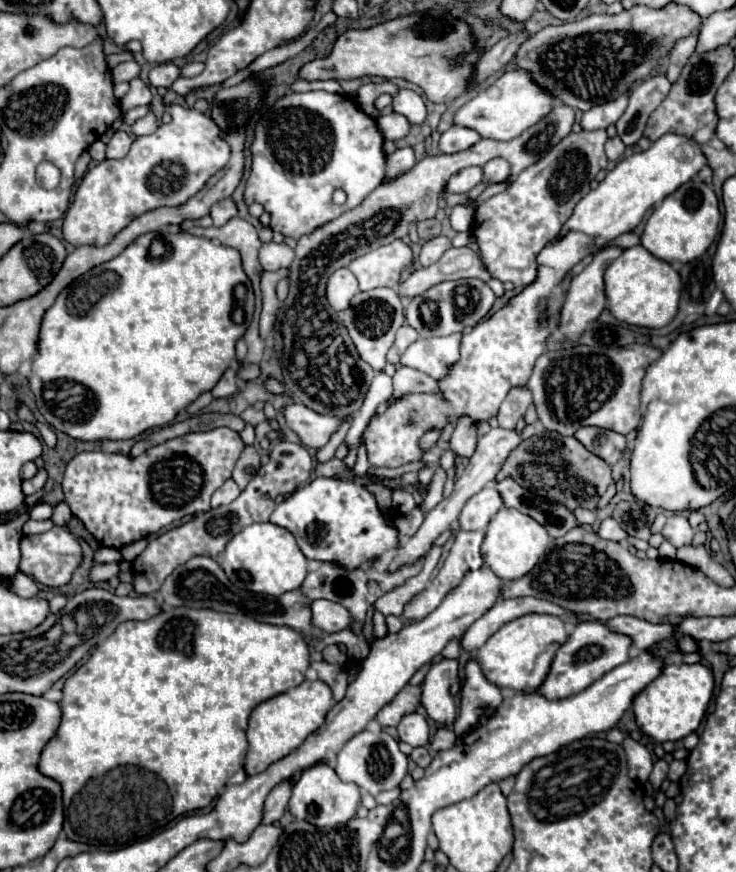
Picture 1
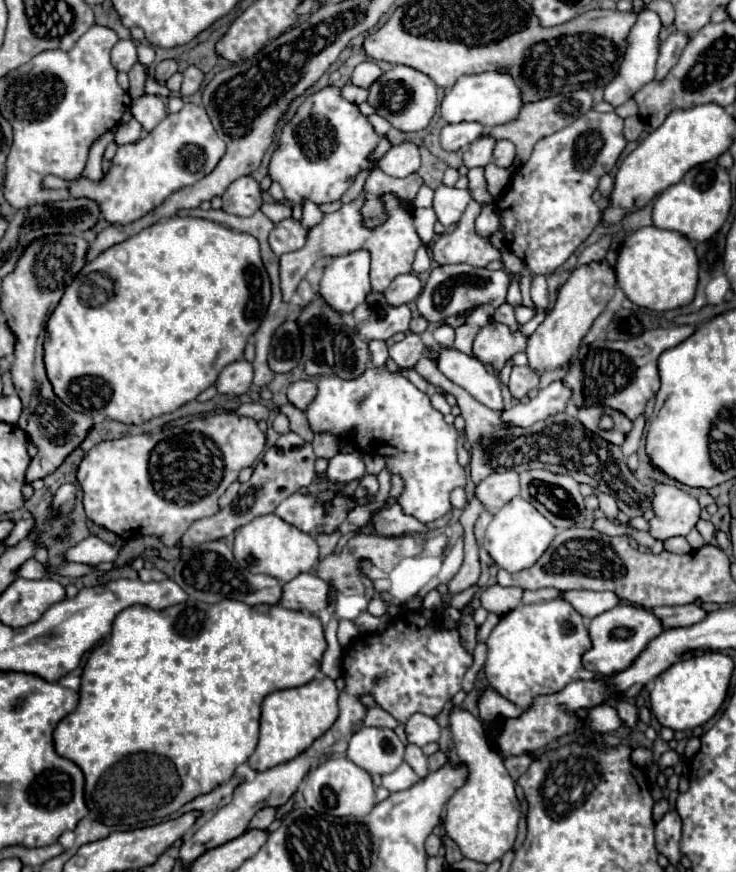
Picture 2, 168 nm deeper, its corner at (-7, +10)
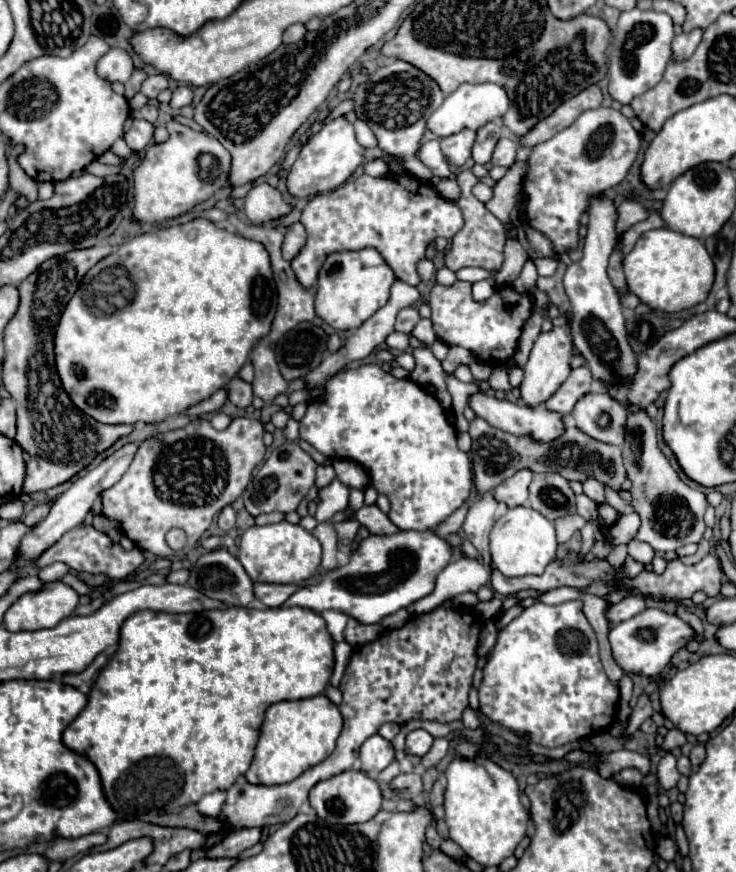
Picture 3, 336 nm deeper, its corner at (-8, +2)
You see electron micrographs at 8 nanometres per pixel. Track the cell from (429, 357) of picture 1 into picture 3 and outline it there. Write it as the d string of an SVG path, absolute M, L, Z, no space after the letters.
M478 392L470 398L470 406L474 408L476 416L484 418L490 426L510 432L512 436L530 436L536 442L554 442L566 430L564 418L558 416L558 412L550 412L548 408L542 408L542 406L530 408L524 404L512 404L508 400L496 400L494 396L486 396L482 392Z

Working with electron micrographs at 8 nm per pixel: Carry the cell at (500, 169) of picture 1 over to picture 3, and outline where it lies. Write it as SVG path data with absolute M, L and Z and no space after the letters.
M500 138L498 144L496 144L496 148L494 148L494 154L492 154L492 164L494 166L506 166L506 168L510 168L514 164L516 150L518 150L518 142L516 140Z

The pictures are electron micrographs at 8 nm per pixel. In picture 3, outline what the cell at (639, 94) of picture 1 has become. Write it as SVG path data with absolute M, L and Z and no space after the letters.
M694 28L694 32L688 32L688 34L678 34L672 42L672 52L674 52L674 58L676 60L684 60L684 58L690 58L696 50L696 46L700 44L702 40L702 34L704 30L702 28Z

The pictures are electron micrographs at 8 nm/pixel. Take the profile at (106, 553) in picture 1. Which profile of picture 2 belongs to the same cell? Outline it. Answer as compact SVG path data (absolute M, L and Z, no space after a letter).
M95 536L85 538L83 542L79 542L77 546L73 546L65 558L69 562L83 562L83 564L103 564L103 562L115 562L115 558L119 556L119 550L125 546L123 542L115 542L115 544L107 544Z

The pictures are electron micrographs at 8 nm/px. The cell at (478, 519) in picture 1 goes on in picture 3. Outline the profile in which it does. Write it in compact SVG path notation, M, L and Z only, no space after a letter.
M528 468L518 470L512 478L504 480L500 486L494 488L496 500L508 504L510 508L524 506L528 502L528 486L530 486L532 476L534 476L534 472L530 472Z

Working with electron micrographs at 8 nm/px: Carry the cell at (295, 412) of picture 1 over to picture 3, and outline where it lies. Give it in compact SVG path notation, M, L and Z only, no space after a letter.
M318 466L318 472L316 472L316 488L318 490L326 488L334 478L336 478L336 472L334 472L332 466Z

